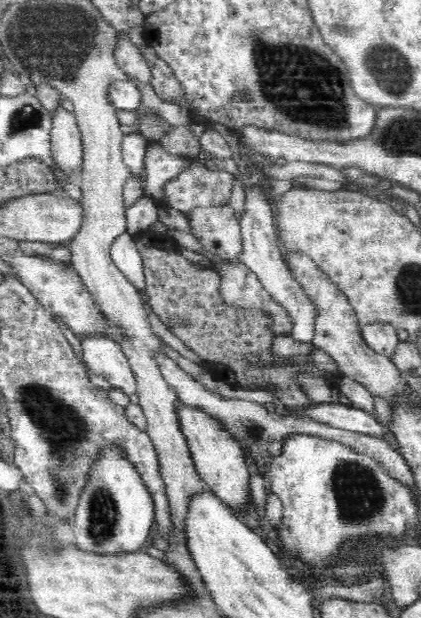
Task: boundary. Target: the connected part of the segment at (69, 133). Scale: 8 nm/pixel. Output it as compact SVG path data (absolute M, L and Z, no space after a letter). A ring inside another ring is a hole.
M61 107L54 110L51 114L51 153L53 154L53 166L60 166L61 170L68 171L66 176L69 175L70 171L78 170L80 172L83 165L83 144L75 114Z

